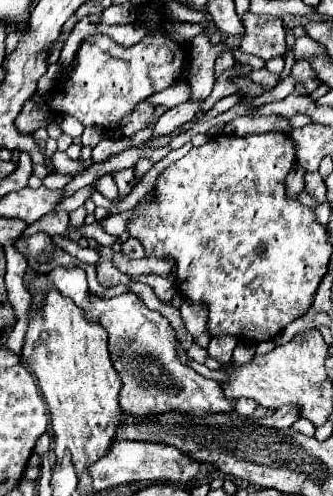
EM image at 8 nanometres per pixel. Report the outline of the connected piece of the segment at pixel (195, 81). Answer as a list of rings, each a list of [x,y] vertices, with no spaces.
[[[198,34],[192,42],[192,58],[188,82],[192,88],[190,98],[206,98],[214,86],[214,60],[224,52],[230,52],[230,46],[240,46],[244,36],[232,36],[232,40],[210,44],[206,34]]]

